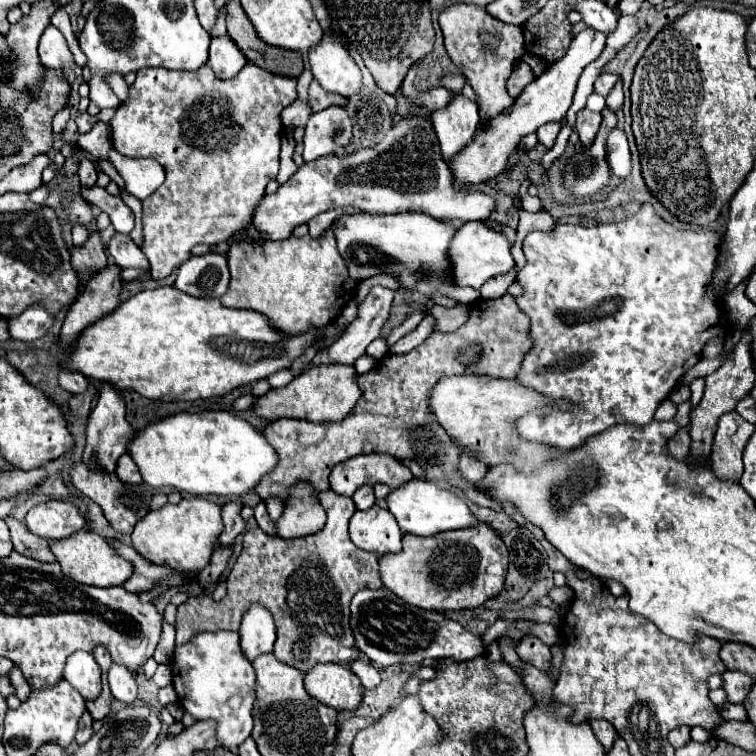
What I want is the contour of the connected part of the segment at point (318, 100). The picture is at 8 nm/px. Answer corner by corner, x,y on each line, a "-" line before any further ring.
315,80
311,82
311,86
309,86
309,106
313,108
313,112
329,108
329,106
345,106
345,104
347,104
345,96
325,92

